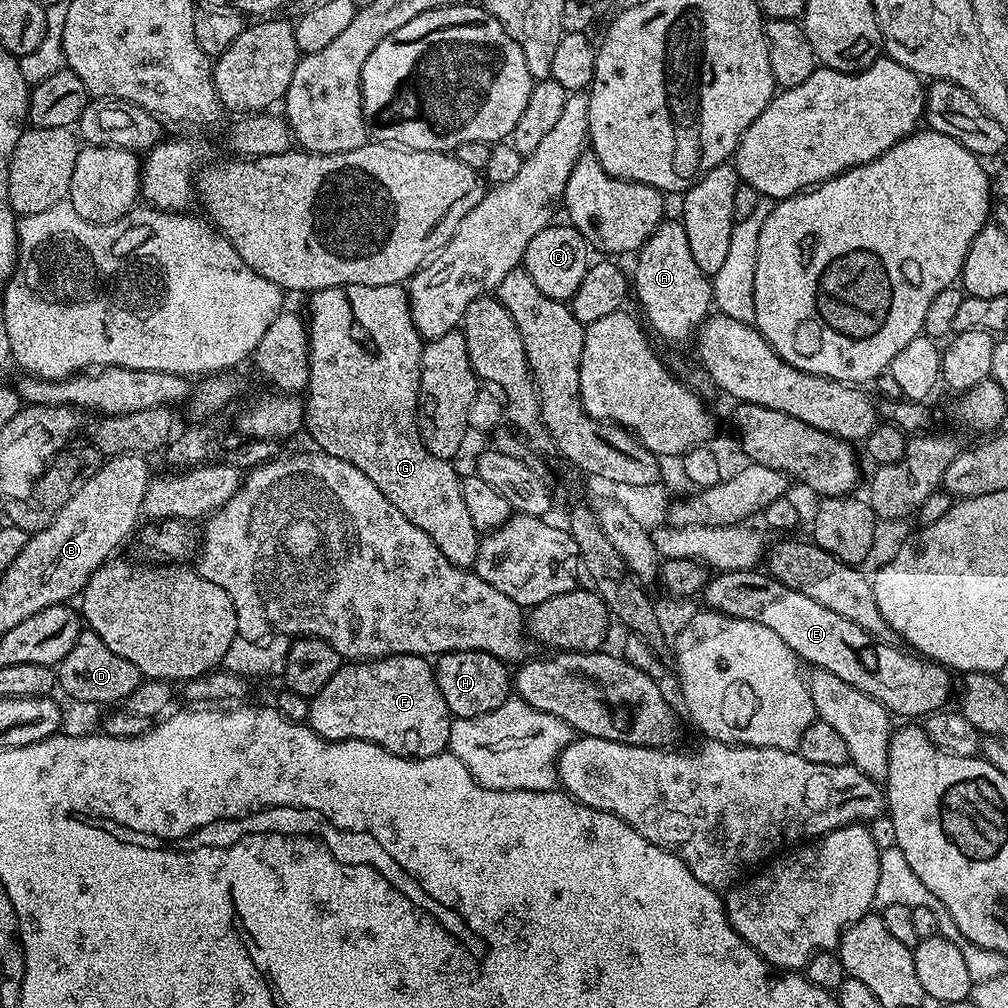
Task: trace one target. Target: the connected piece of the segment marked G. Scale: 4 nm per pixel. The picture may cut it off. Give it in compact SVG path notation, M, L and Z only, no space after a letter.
M347 284L313 292L307 300L308 387L303 397L303 427L312 435L316 443L313 445L334 458L342 458L342 462L350 462L350 466L358 466L358 470L362 470L362 474L366 474L366 478L370 478L370 482L374 482L374 486L378 486L378 490L382 490L382 494L386 494L386 498L390 498L418 530L432 539L449 562L459 568L471 569L482 536L466 510L460 489L461 477L456 476L449 461L434 458L434 454L426 450L416 425L422 337L414 326L407 291L398 284Z

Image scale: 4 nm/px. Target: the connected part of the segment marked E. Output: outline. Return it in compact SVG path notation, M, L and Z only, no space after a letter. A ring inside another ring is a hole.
M767 571L716 572L704 587L702 599L713 612L758 622L758 626L774 630L805 665L830 670L842 682L850 682L854 690L862 690L862 694L874 698L893 717L925 718L943 709L951 696L953 699L953 673L943 664L909 654L903 647L879 644L877 637L850 622L850 618L826 610L814 598L806 598L806 594L778 582Z

